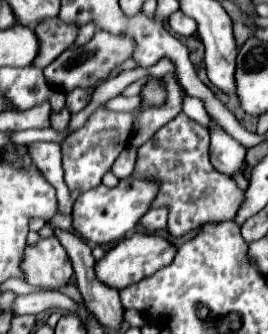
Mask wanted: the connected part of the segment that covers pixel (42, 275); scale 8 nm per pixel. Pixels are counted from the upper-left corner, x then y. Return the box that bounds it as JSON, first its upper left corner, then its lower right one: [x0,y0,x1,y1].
[20,236,72,290]

